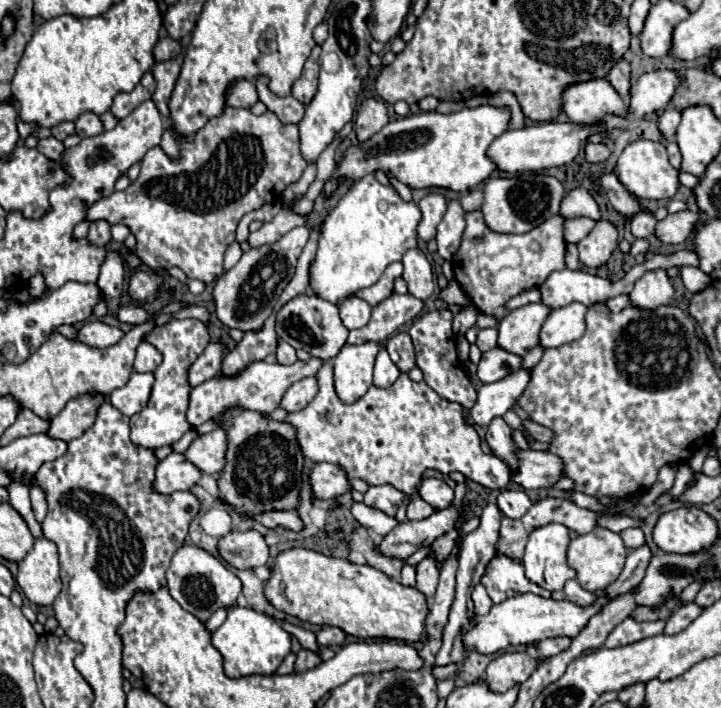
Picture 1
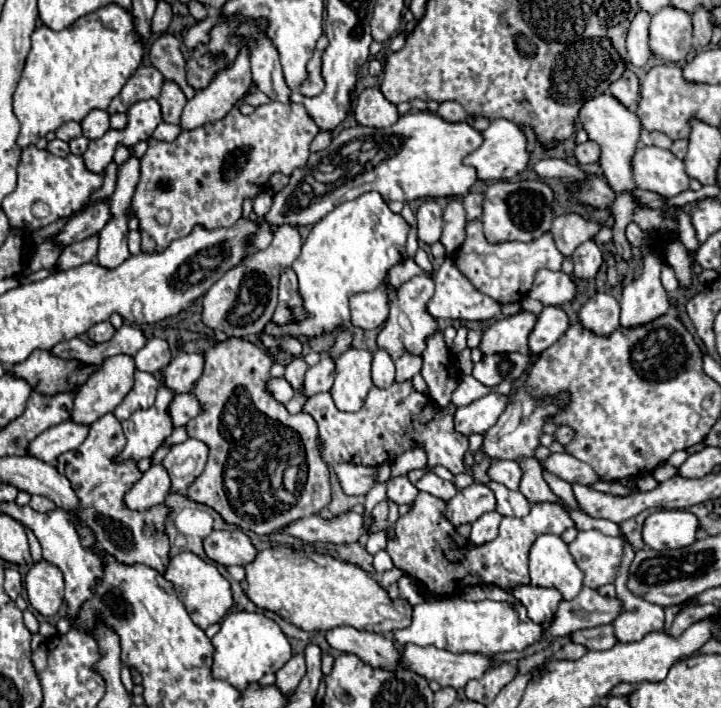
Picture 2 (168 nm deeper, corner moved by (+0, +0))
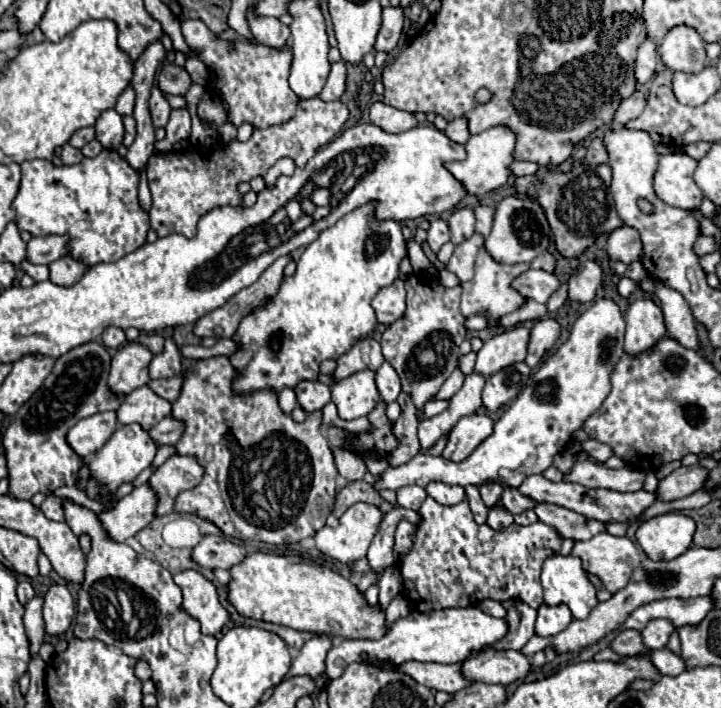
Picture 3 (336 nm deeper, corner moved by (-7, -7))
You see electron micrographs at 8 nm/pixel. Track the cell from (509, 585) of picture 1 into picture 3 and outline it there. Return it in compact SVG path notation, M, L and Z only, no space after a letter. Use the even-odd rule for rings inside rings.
M546 603L540 605L538 609L538 619L536 619L536 635L540 637L552 637L564 631L572 623L572 613L564 603L556 607L548 607Z

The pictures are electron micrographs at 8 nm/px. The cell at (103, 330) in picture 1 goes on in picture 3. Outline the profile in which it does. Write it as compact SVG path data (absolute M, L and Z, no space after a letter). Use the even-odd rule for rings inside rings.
M108 327L104 333L102 333L102 343L104 347L108 349L120 349L122 345L126 345L126 335L122 329L118 327Z

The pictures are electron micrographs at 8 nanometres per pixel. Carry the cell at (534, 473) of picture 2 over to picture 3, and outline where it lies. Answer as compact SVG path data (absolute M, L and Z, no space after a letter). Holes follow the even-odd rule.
M538 503L534 507L538 519L546 525L552 525L564 539L586 541L598 533L606 531L606 525L600 521L588 521L576 511L568 511L566 507L556 507L554 503Z

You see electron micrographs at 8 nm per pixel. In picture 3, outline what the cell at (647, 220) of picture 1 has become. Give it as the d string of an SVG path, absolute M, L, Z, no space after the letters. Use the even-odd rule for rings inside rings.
M622 225L608 235L608 255L610 259L620 259L624 263L640 261L644 253L644 245L640 243L640 233L634 227Z

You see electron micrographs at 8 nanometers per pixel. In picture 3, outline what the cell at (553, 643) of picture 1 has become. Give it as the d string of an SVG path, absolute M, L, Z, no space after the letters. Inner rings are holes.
M626 629L626 631L620 631L614 641L610 643L612 651L616 651L618 655L622 657L628 657L628 655L640 655L640 653L646 653L648 649L642 645L642 639L640 639L640 631L634 631L634 629Z

